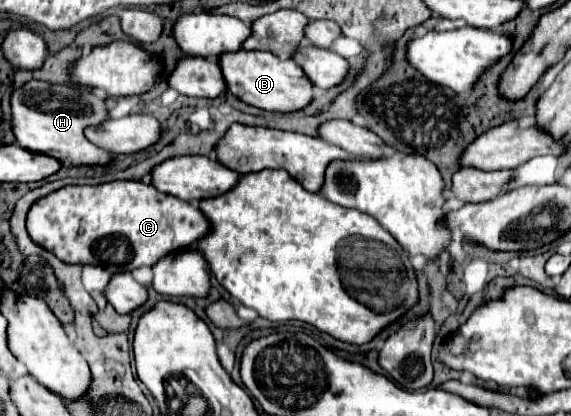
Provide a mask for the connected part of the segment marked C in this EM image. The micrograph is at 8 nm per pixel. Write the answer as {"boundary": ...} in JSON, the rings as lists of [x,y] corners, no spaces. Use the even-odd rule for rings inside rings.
{"boundary":[[[142,181],[66,185],[38,199],[26,219],[30,239],[60,261],[98,265],[110,273],[124,273],[142,265],[152,267],[162,255],[192,247],[206,235],[208,227],[200,209],[174,195],[162,195]]]}

